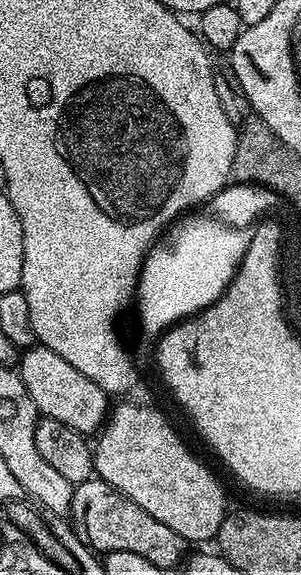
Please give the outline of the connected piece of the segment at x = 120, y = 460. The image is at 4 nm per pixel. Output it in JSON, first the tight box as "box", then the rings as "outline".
{"box":[94,401,226,541],"outline":[[[128,401],[111,410],[107,421],[99,430],[94,441],[95,476],[101,477],[110,487],[114,487],[122,495],[134,499],[142,511],[150,511],[154,519],[166,523],[173,531],[178,531],[185,541],[209,541],[215,538],[221,523],[226,516],[224,509],[224,489],[220,481],[184,446],[182,438],[176,434],[176,429],[156,409],[148,405],[135,405]]]}

